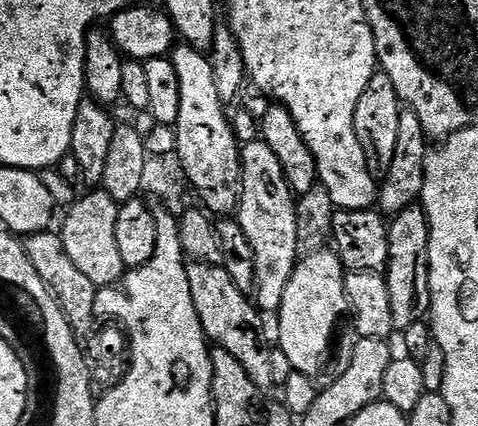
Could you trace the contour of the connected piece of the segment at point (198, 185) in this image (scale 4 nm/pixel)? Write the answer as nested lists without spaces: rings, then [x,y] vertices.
[[[183,42],[175,45],[170,59],[174,70],[178,70],[178,82],[182,86],[182,106],[178,108],[178,118],[174,125],[175,154],[181,160],[191,191],[200,195],[199,203],[217,217],[231,217],[240,206],[242,145],[234,134],[229,113],[215,86],[211,59]]]

